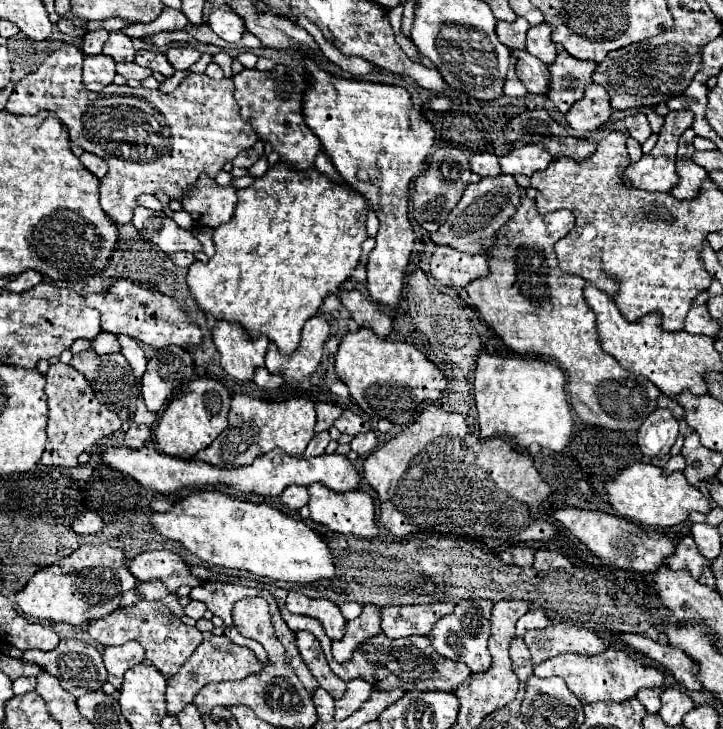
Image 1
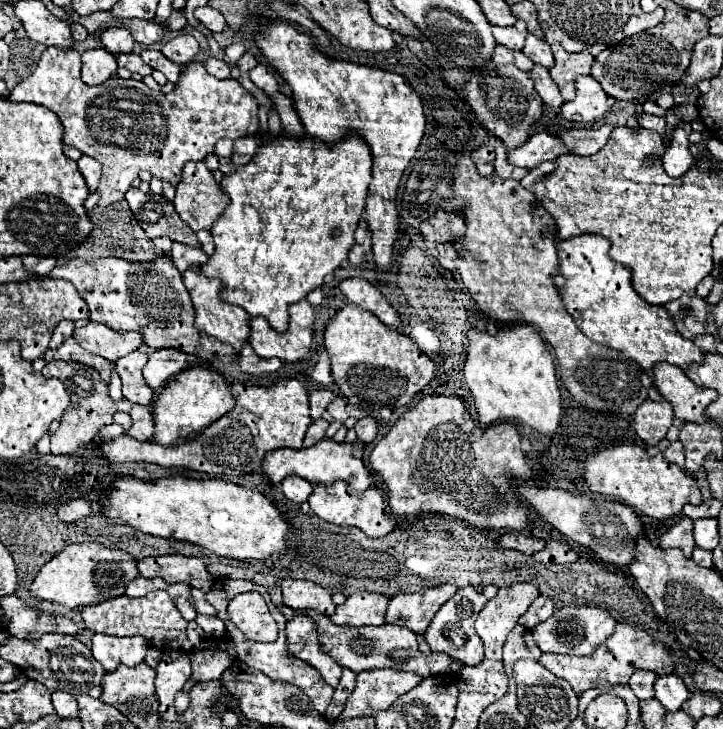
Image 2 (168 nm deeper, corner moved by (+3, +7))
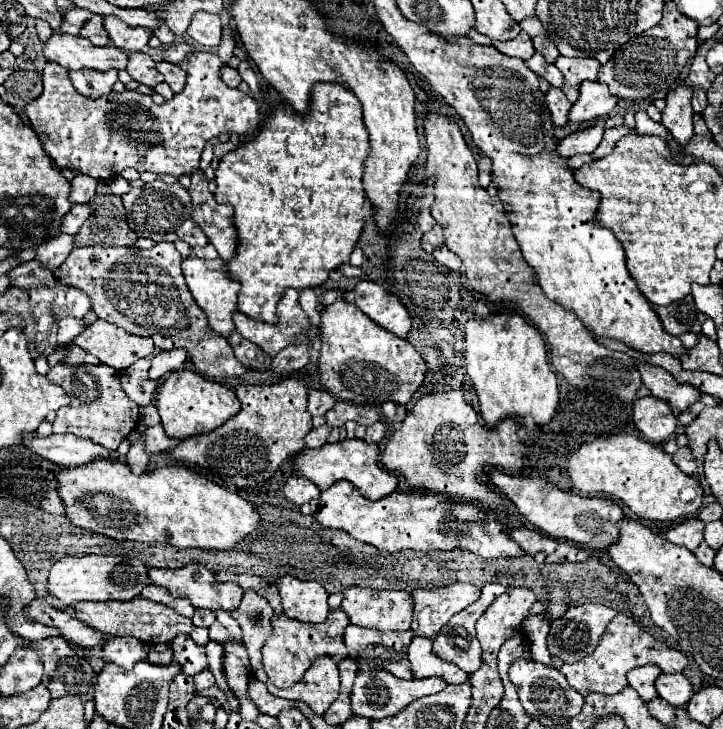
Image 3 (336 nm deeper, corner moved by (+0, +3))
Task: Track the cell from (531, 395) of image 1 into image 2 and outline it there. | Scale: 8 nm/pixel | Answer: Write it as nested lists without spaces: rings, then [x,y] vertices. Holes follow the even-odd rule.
[[[506,325],[490,335],[488,331],[468,329],[468,349],[464,363],[464,377],[472,391],[478,419],[482,425],[498,421],[518,421],[552,435],[560,423],[560,389],[552,355],[540,333],[526,325]]]

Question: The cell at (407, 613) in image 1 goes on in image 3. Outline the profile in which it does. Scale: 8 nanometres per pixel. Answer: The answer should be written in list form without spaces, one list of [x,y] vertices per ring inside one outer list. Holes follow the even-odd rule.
[[[453,583],[431,591],[415,589],[411,595],[415,599],[411,631],[419,637],[433,639],[455,613],[479,599],[479,589],[467,583]]]

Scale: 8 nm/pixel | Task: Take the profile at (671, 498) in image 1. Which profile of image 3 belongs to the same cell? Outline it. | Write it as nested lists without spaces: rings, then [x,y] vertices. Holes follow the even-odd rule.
[[[635,435],[599,437],[581,445],[569,457],[567,471],[579,491],[595,497],[621,499],[641,519],[677,521],[695,517],[703,503],[699,481],[677,469],[671,455],[665,453],[661,445],[647,443]]]

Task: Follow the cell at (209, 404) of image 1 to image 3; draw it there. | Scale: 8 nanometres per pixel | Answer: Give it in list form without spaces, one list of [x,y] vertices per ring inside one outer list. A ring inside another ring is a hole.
[[[179,369],[175,373],[169,373],[169,377],[161,383],[155,399],[157,399],[155,407],[161,415],[163,429],[167,437],[175,439],[187,439],[191,435],[213,431],[241,409],[241,403],[231,387],[209,381],[203,375],[189,369]]]

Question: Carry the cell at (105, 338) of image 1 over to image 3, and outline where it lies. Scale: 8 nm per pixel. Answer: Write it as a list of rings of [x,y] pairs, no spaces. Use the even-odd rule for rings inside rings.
[[[101,319],[85,327],[85,331],[75,337],[75,343],[117,371],[127,369],[137,359],[155,351],[151,339],[131,335]]]

